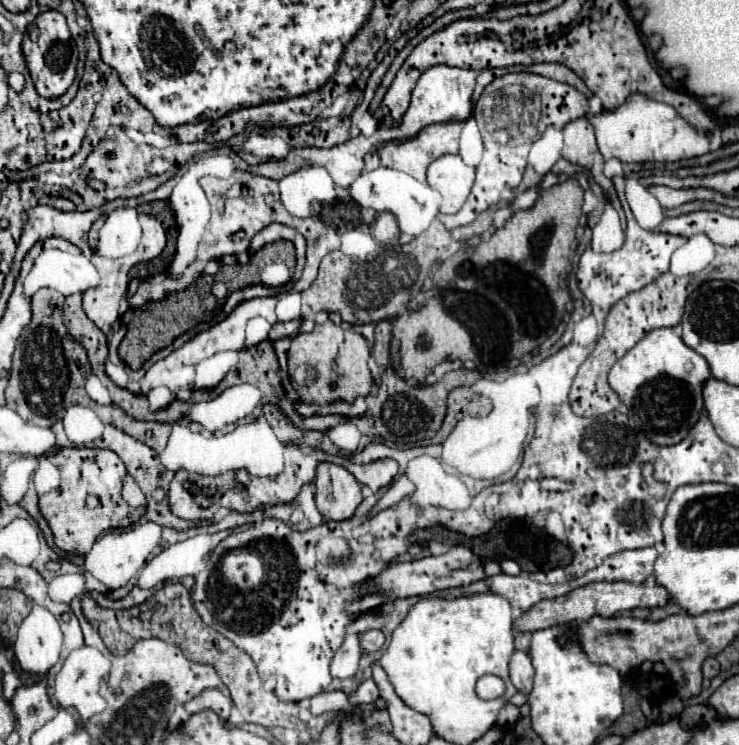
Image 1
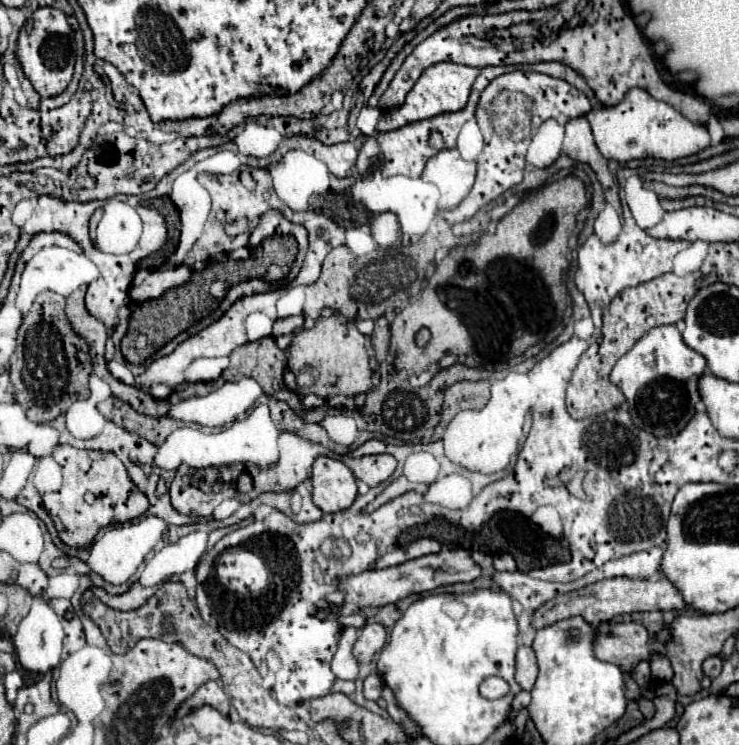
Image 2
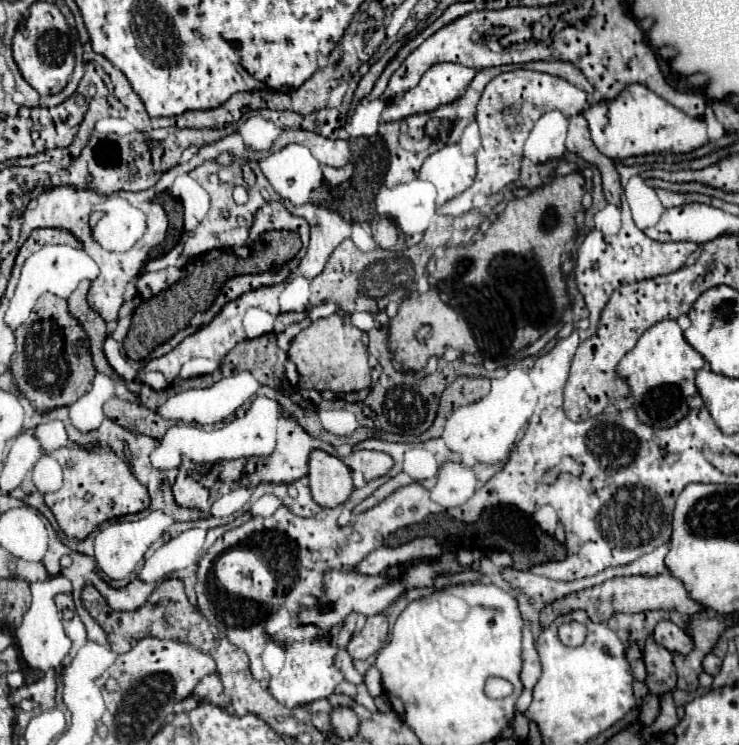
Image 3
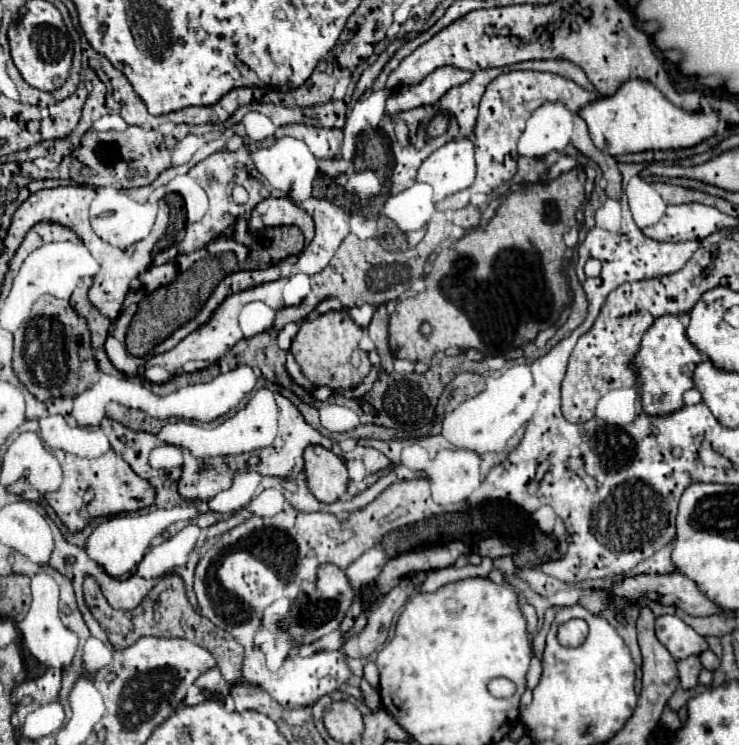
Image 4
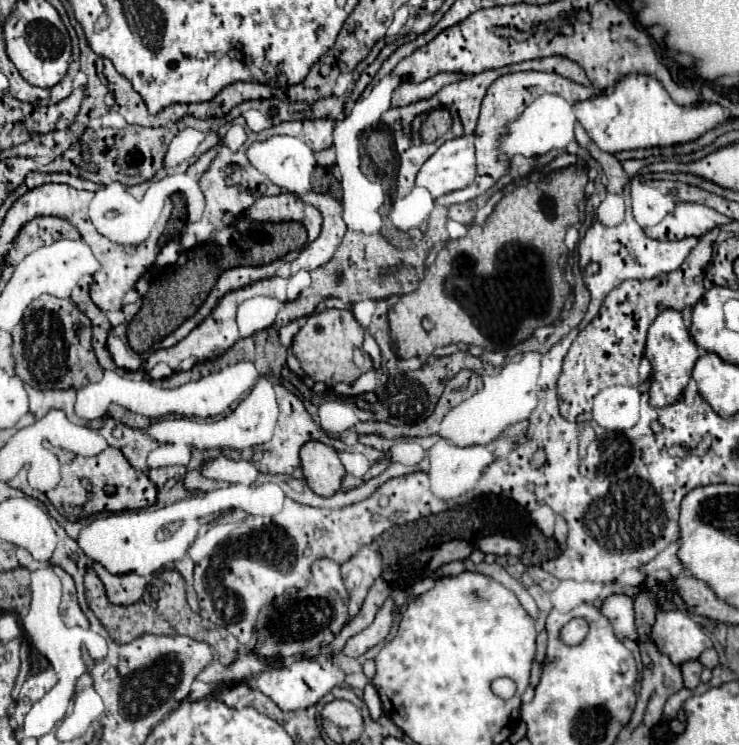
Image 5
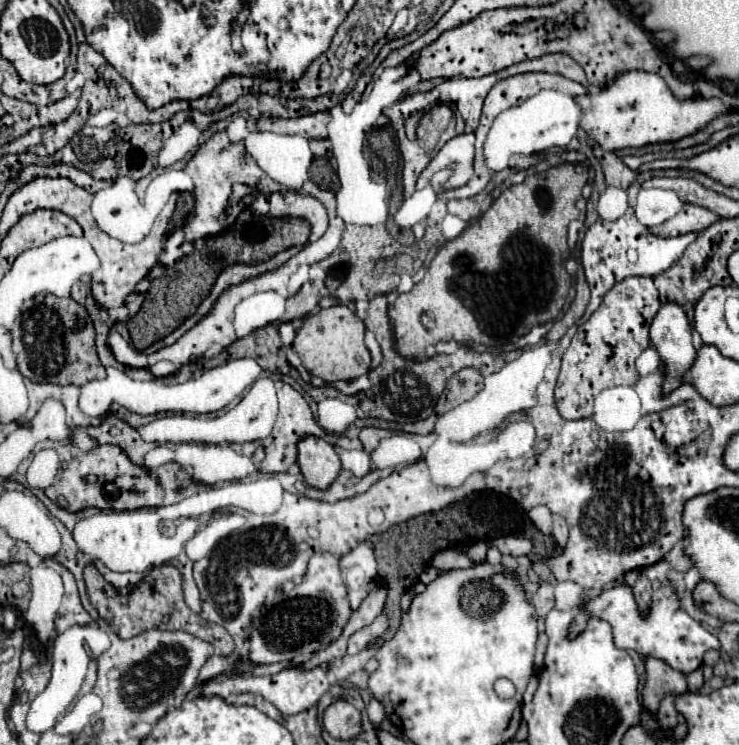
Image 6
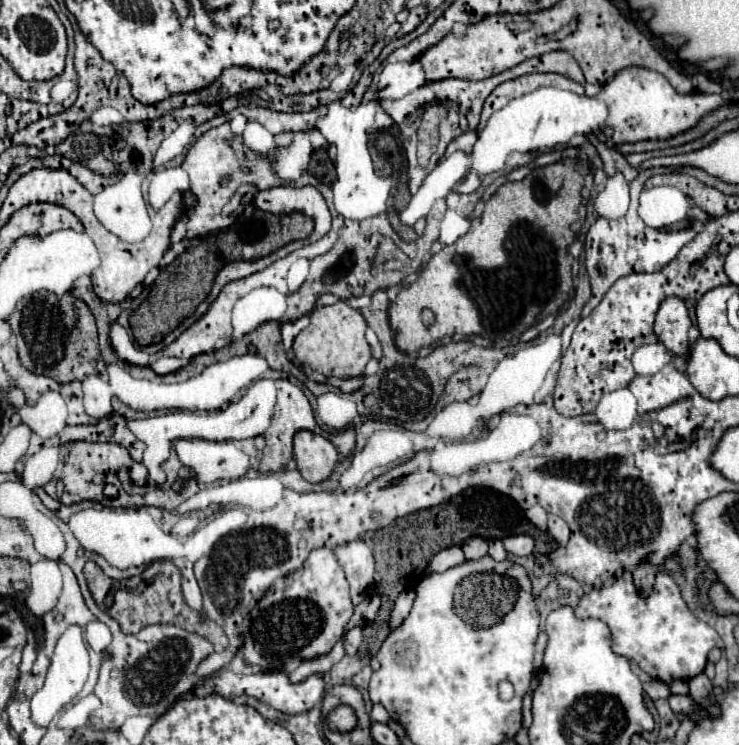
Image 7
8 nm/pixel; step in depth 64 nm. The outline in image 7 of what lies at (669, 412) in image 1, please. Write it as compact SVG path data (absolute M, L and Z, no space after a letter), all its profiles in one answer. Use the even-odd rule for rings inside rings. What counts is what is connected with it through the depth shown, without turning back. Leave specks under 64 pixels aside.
M668 298L660 304L660 310L654 320L654 332L658 342L666 346L666 350L674 356L688 356L690 342L688 342L688 328L692 326L688 318L688 310L684 300Z

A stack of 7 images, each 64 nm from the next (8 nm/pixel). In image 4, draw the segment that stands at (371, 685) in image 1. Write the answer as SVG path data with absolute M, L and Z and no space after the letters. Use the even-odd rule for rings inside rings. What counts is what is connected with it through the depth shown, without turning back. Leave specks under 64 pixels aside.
M366 662L366 666L364 666L364 678L370 682L370 686L374 688L374 690L378 690L378 668L376 668L376 664L374 662Z

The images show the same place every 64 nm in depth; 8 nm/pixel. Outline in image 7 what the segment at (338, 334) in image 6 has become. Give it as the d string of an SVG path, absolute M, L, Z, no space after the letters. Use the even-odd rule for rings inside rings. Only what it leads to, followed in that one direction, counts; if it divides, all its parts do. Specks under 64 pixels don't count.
M338 300L336 304L330 306L318 306L310 314L310 326L304 328L296 338L294 338L294 356L300 364L310 366L312 370L324 374L326 378L354 378L354 376L364 376L364 368L368 360L372 358L370 346L364 338L366 332L366 322L362 314L354 308L350 308L344 300Z

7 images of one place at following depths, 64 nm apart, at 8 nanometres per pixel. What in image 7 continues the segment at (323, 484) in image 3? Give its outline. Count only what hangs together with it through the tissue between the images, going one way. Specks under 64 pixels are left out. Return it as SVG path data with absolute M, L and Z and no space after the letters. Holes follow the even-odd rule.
M298 432L294 436L294 460L300 474L308 482L324 482L338 466L338 450L334 444L314 432Z

